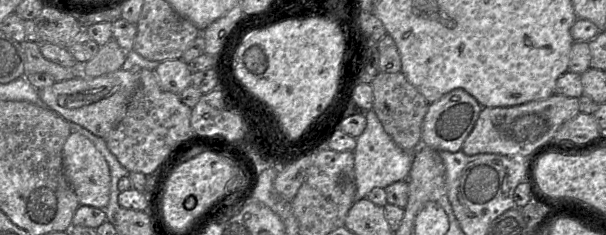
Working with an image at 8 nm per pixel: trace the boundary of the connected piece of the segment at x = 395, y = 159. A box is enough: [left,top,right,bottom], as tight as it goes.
[353,109,414,201]

